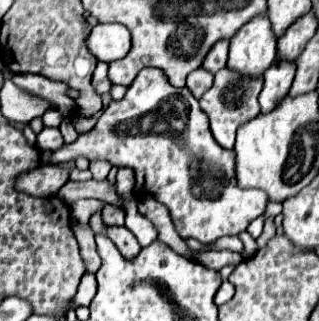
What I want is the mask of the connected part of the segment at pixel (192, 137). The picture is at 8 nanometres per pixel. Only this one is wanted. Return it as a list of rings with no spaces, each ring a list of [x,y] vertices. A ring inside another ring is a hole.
[[[158,68],[140,70],[128,86],[126,96],[118,102],[112,100],[88,134],[56,150],[50,164],[70,162],[80,156],[90,162],[104,158],[112,166],[132,168],[138,196],[162,202],[170,210],[176,232],[182,238],[192,236],[204,244],[220,236],[240,234],[250,220],[262,216],[268,202],[262,190],[238,188],[234,178],[234,152],[222,150],[222,146],[214,142],[206,114],[202,114],[190,90],[186,86],[170,86],[166,74]],[[192,162],[202,170],[192,170]]]

